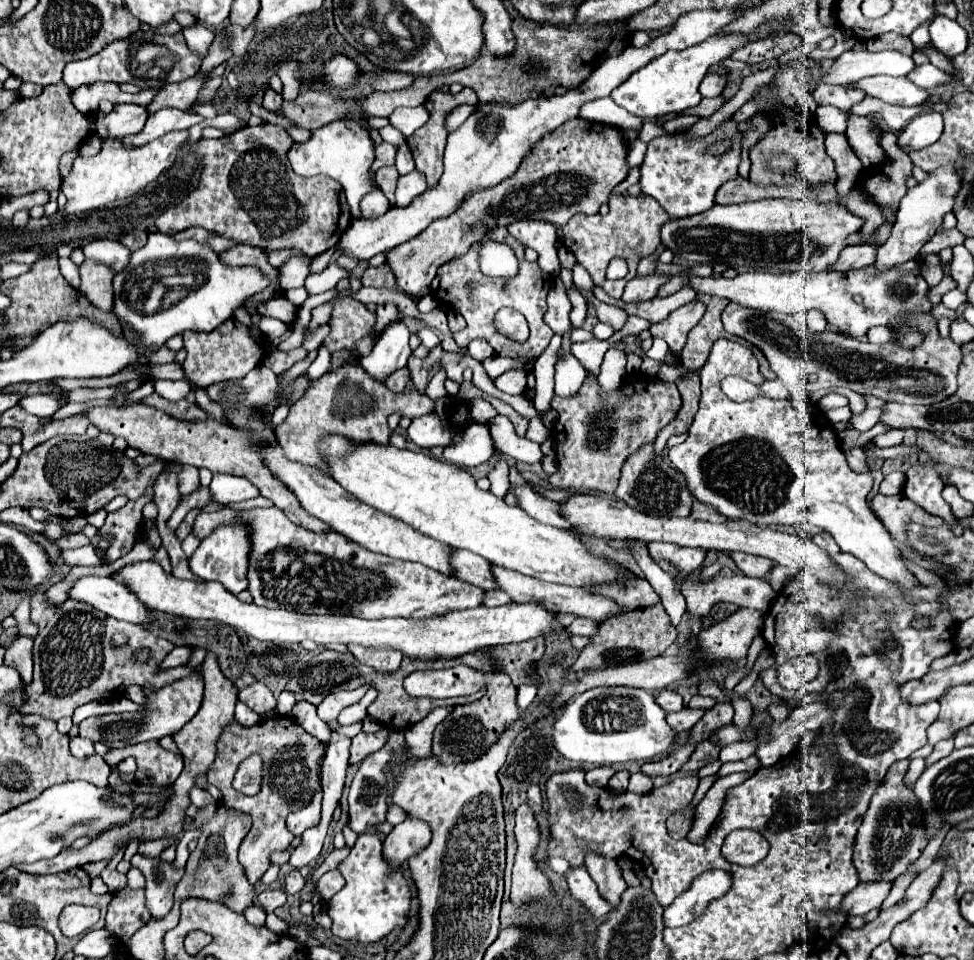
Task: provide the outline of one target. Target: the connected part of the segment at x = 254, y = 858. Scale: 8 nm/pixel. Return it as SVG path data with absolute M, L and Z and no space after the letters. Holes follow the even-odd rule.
M275 716L257 722L255 726L241 726L239 722L227 724L217 740L217 756L209 768L209 784L217 786L223 792L223 804L227 808L245 812L253 818L253 828L243 838L239 846L239 862L243 866L245 876L249 882L261 880L261 876L269 868L269 854L275 850L285 850L293 834L285 828L285 818L289 812L299 810L305 806L317 788L321 788L321 774L319 774L319 758L323 756L325 746L311 734L307 734L293 718L289 716ZM251 754L263 756L265 774L263 774L263 788L255 796L243 796L241 792L233 790L231 782L237 772L237 766L249 758Z

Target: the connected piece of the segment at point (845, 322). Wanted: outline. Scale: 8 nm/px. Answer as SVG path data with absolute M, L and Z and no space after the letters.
M917 260L903 262L901 266L895 266L893 270L885 270L885 274L877 274L875 264L865 266L861 270L849 270L849 272L785 272L785 274L771 274L771 272L743 272L737 274L735 278L689 278L689 286L695 288L701 294L713 294L727 298L731 302L737 302L747 308L755 310L775 310L783 314L795 314L799 310L819 310L823 312L825 320L835 326L841 334L853 336L857 340L867 336L867 330L873 326L893 326L893 320L899 318L901 314L913 314L913 312L929 312L933 308L929 300L929 284L921 276L921 268Z

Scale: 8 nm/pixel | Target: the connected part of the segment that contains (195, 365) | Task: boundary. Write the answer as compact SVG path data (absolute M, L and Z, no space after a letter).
M233 318L223 322L217 330L209 332L209 334L185 332L183 340L185 340L185 352L187 352L183 370L185 370L187 378L191 380L191 384L199 384L203 388L217 384L217 382L243 378L247 372L251 372L255 366L259 366L263 354L267 352L265 342L255 342L249 334L249 328Z

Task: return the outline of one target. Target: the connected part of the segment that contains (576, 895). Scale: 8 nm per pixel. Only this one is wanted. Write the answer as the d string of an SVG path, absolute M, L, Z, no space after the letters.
M581 866L577 868L569 868L567 874L567 884L569 884L569 892L573 896L575 902L579 902L593 918L605 916L613 906L599 894L597 884L593 882L593 878L589 876L589 872Z

